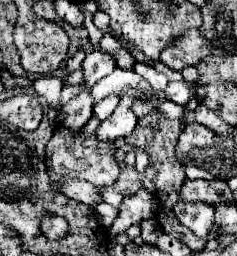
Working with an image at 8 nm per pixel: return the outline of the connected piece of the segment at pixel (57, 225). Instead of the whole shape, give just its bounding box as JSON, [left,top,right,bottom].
[41,217,67,239]

